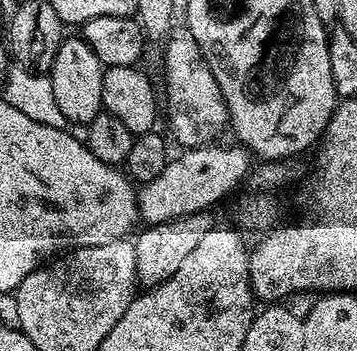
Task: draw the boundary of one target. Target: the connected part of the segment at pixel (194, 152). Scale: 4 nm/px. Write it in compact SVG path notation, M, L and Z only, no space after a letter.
M195 146L181 151L182 158L175 157L166 163L164 172L138 190L139 219L145 225L154 225L180 216L210 210L225 194L247 181L252 169L252 155L245 146Z

